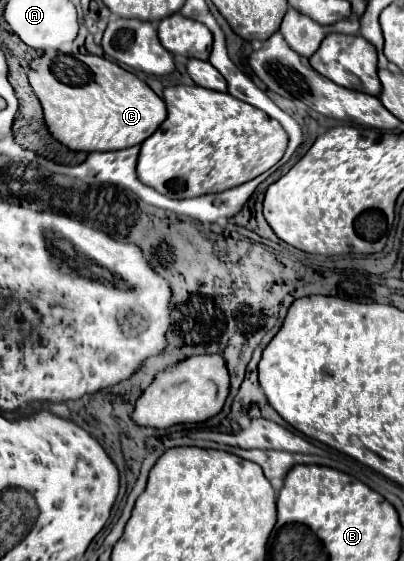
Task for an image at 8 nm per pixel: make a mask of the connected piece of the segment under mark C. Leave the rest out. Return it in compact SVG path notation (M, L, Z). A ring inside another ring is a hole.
M44 52L30 62L28 78L44 108L50 134L76 152L124 150L142 144L166 118L160 96L132 72L102 56L84 56L84 62L60 54Z

